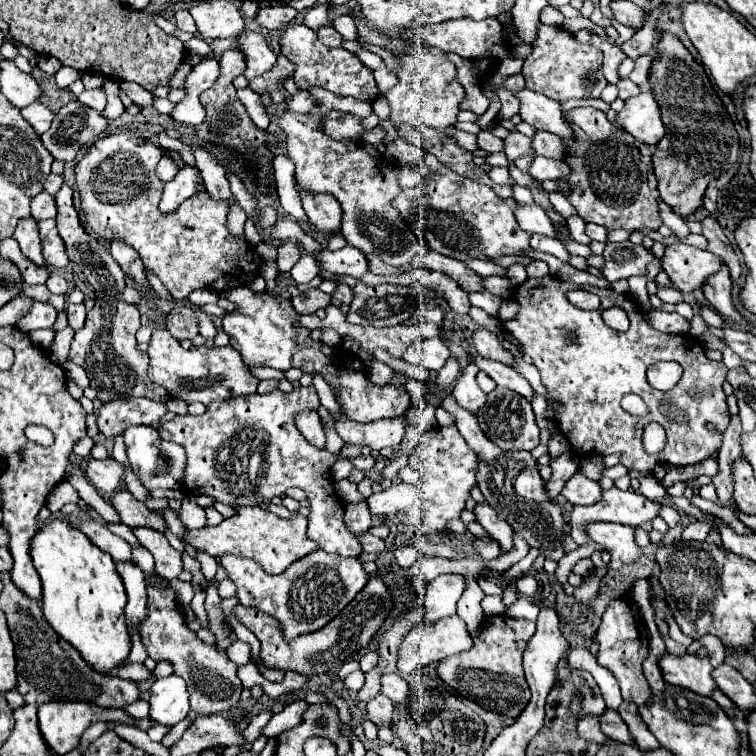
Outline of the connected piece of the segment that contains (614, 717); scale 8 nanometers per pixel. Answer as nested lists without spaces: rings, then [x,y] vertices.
[[[606,709],[600,715],[600,729],[606,737],[610,737],[618,743],[628,743],[628,727],[614,709]]]

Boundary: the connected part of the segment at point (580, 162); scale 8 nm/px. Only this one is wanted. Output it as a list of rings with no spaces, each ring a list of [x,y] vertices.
[[[582,107],[570,109],[564,113],[564,119],[574,129],[574,145],[566,151],[564,161],[572,169],[572,173],[558,183],[568,183],[570,193],[568,201],[576,207],[578,215],[586,223],[596,223],[612,229],[626,231],[656,231],[662,221],[658,215],[658,199],[652,195],[646,179],[646,167],[640,163],[640,151],[636,147],[636,139],[630,133],[614,127],[604,111]]]

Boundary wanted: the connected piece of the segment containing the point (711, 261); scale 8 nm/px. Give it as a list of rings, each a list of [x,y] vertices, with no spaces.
[[[682,241],[668,243],[664,247],[660,263],[674,287],[680,291],[700,289],[708,275],[716,273],[716,267],[722,265],[720,259],[710,251],[688,247]]]

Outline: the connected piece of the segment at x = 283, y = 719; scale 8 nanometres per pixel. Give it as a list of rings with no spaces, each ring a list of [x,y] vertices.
[[[302,699],[288,703],[284,707],[284,711],[272,715],[272,719],[268,721],[268,725],[260,731],[260,735],[264,735],[264,737],[278,737],[280,733],[296,727],[300,723],[300,719],[302,719],[302,715],[304,715],[306,709],[308,709],[308,705]]]

